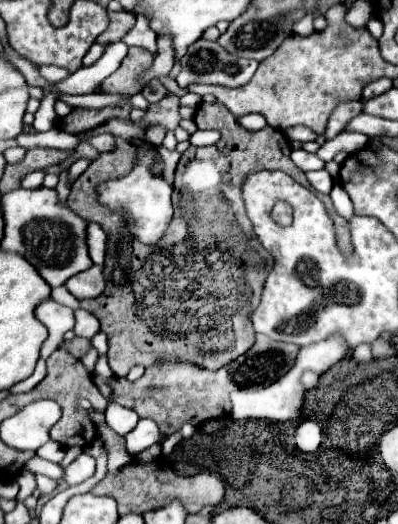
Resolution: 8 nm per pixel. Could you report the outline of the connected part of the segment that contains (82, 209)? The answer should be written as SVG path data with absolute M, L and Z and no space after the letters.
M117 139L115 151L101 153L95 163L87 171L79 175L73 183L69 195L69 209L83 219L91 219L101 225L107 233L107 257L105 257L105 291L95 299L81 299L81 309L93 313L101 329L109 337L109 367L113 375L125 377L133 365L149 367L155 361L187 361L197 363L205 369L219 369L239 355L243 355L255 343L255 331L251 325L251 313L259 305L261 291L265 285L265 277L255 275L257 269L251 273L235 273L235 277L207 277L207 273L195 273L191 265L187 265L187 257L171 257L171 253L143 253L143 243L135 237L135 221L127 211L113 211L97 201L97 185L109 179L119 179L127 175L135 161L135 149L131 143Z

